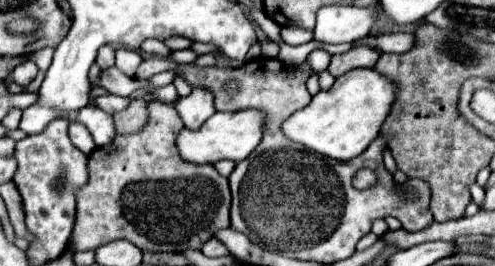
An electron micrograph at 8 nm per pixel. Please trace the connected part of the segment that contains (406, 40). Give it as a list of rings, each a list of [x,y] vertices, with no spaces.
[[[383,34],[383,36],[367,36],[363,40],[353,42],[355,46],[371,46],[371,48],[379,48],[381,52],[407,52],[413,46],[415,36],[413,34]]]

